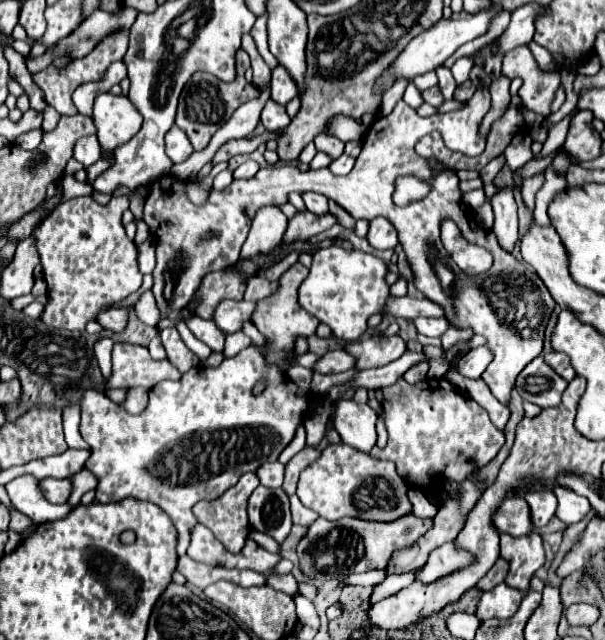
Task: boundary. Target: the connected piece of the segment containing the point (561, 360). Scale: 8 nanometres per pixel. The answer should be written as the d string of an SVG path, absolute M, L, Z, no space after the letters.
M551 351L551 353L547 353L547 355L545 355L545 361L547 361L547 363L555 369L555 373L557 373L557 375L561 375L565 381L571 381L571 379L575 377L575 369L571 367L571 363L569 363L567 355Z

